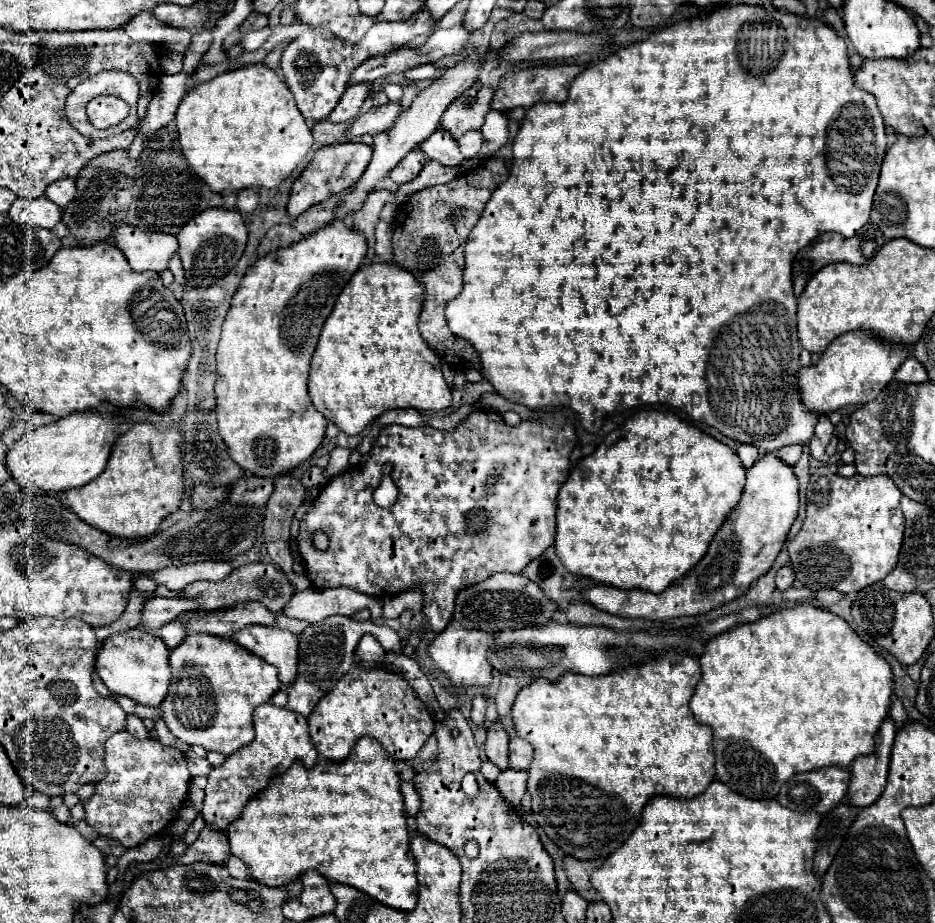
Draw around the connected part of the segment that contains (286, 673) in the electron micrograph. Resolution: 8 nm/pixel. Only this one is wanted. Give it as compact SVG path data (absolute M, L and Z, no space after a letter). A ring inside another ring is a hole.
M248 626L236 630L232 640L260 656L268 664L276 666L280 672L282 686L288 686L296 678L296 660L298 660L298 640L296 634L282 630L278 626Z

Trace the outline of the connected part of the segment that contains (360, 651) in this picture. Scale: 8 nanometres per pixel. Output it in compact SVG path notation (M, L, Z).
M364 634L356 648L356 662L362 666L382 666L386 660L386 650L380 646L376 636Z

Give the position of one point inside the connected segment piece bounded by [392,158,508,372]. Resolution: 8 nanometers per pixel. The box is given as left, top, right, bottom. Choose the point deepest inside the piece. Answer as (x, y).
(430, 231)

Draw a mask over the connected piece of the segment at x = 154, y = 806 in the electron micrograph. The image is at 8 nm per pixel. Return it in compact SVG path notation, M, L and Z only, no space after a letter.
M124 730L106 740L104 762L108 776L94 786L94 796L84 802L86 822L98 834L136 848L164 830L182 808L192 780L186 758L178 748L164 746L154 738L138 740Z

